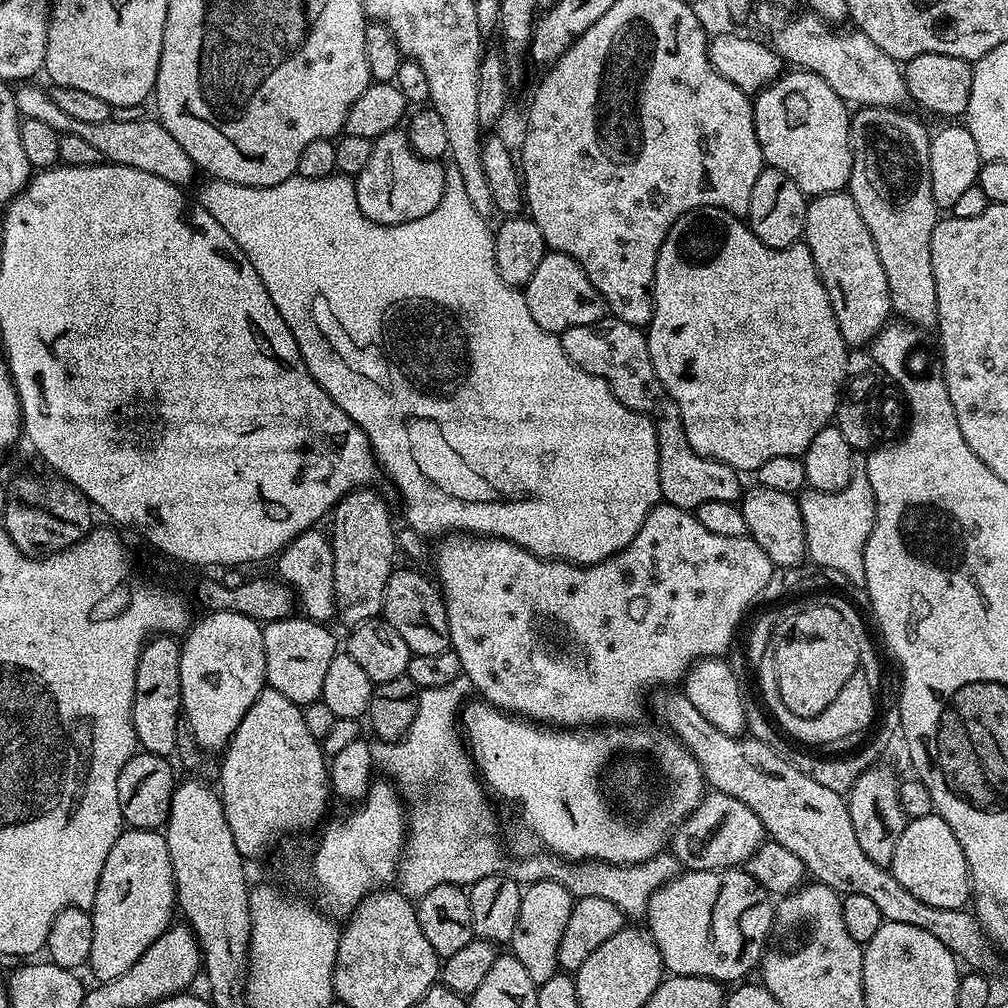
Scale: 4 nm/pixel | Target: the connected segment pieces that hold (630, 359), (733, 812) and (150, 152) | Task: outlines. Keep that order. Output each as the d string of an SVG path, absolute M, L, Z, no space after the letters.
M605 318L586 326L570 326L559 333L562 350L572 364L578 365L592 376L608 381L610 390L630 410L643 412L652 420L658 438L658 482L663 503L679 508L695 510L702 502L737 503L742 495L741 473L717 460L699 456L686 442L684 427L678 414L678 406L662 386L658 374L654 374L654 362L650 362L648 337L630 322Z
M709 791L700 805L688 814L670 837L670 851L689 872L717 872L743 865L766 839L762 822L750 806L730 798L730 794Z
M20 82L14 88L14 102L16 109L23 119L38 118L38 122L46 122L54 126L54 130L61 136L75 134L91 142L97 149L101 161L117 164L118 166L134 166L134 170L146 170L146 174L158 174L166 182L177 186L188 186L195 176L198 176L198 169L195 162L174 142L174 134L166 130L159 119L152 120L117 120L111 118L104 122L82 122L70 117L69 114L59 108L53 99L51 91L43 92L36 82Z

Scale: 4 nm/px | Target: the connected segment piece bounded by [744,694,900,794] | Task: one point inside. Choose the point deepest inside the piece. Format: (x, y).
(839, 775)

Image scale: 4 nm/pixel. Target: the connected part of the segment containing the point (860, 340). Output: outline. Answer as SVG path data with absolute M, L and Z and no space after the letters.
M847 190L809 199L802 240L808 245L814 258L814 266L818 270L820 281L834 310L838 330L842 330L842 338L848 343L849 349L856 350L863 344L864 347L871 345L889 319L892 303L886 286L886 270L882 270L882 262L878 262L878 250L874 246L874 238L870 238L870 230L866 230L866 222L862 222L862 214L858 214L858 206Z

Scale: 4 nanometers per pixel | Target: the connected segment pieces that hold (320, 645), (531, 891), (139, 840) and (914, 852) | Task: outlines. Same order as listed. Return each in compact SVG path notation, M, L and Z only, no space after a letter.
M293 614L284 620L269 620L263 629L267 687L278 690L278 694L286 694L290 702L301 706L319 700L326 669L338 651L338 645L328 626L321 621Z
M539 880L527 885L520 893L520 905L518 906L518 923L514 925L514 934L510 941L511 955L522 962L522 966L530 973L530 978L534 978L537 986L550 982L558 974L560 963L558 962L558 946L562 942L562 933L566 930L566 922L570 918L570 910L574 903L571 892L553 880Z
M128 828L106 854L106 866L98 878L98 890L90 909L88 964L97 981L116 980L173 923L176 883L170 866L168 838L163 831L151 828Z
M933 814L917 820L909 819L905 823L898 846L894 846L890 871L895 880L902 882L902 886L910 890L914 898L926 902L926 906L964 908L969 903L970 881L966 854L962 854L962 846L958 846L954 830L946 826L941 816Z

